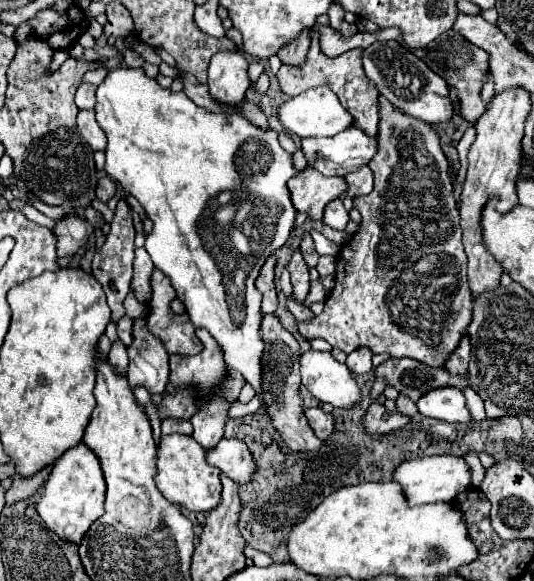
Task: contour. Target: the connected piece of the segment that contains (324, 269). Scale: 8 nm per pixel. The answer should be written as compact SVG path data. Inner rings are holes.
M321 255L319 257L319 265L317 265L317 271L319 271L319 275L321 277L325 277L325 275L333 275L335 273L335 257L331 257L331 255Z

